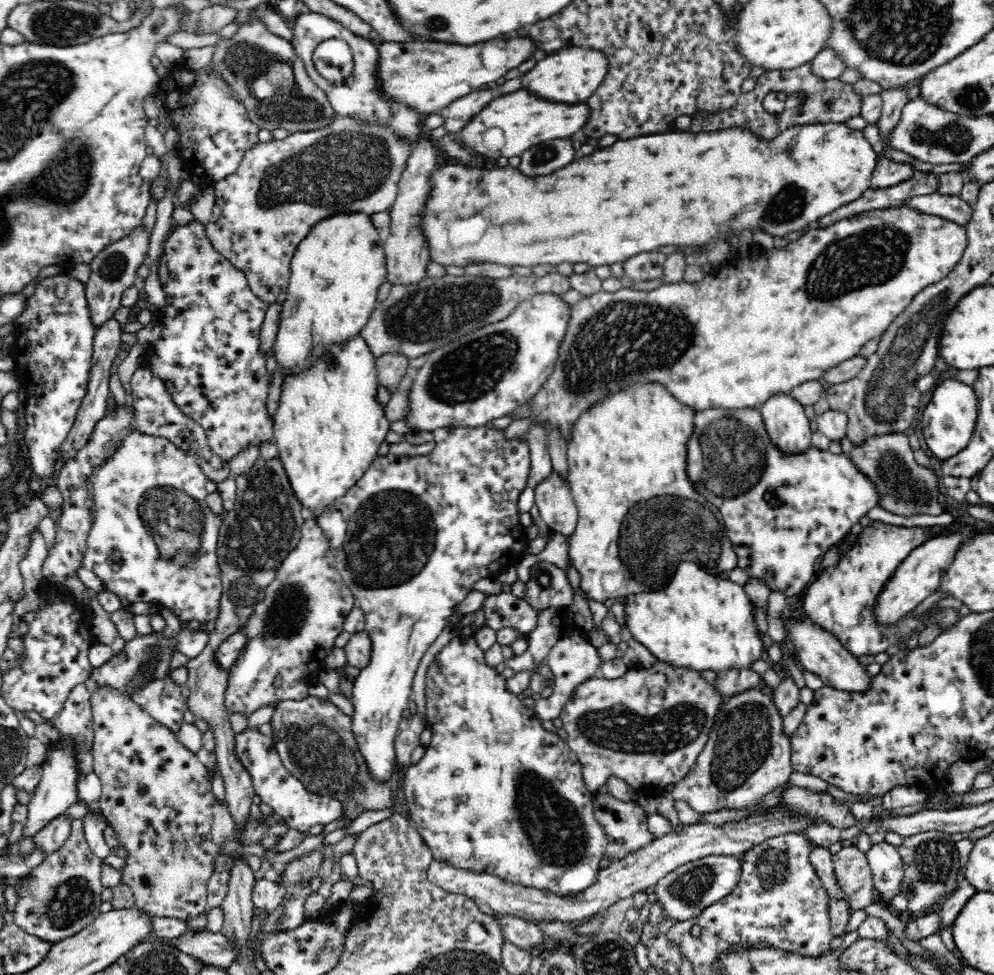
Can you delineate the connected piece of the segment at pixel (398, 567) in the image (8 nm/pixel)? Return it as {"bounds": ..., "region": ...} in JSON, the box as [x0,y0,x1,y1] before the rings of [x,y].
{"bounds":[317,426,531,782],"region":[[[477,426],[470,427],[446,427],[433,431],[434,450],[426,455],[416,456],[396,456],[387,453],[377,456],[370,463],[369,469],[363,474],[363,477],[343,496],[340,497],[329,510],[329,513],[317,518],[317,525],[326,535],[330,548],[336,557],[338,572],[342,575],[344,582],[352,591],[355,598],[355,604],[364,613],[365,631],[368,633],[371,641],[371,659],[360,674],[355,678],[354,688],[352,688],[351,702],[354,705],[354,716],[352,716],[352,729],[358,748],[362,756],[366,759],[369,771],[374,779],[378,781],[389,782],[394,762],[397,758],[394,754],[394,736],[398,732],[399,723],[403,720],[402,712],[404,709],[412,707],[408,696],[412,692],[412,684],[421,658],[424,656],[430,646],[440,633],[445,629],[448,617],[456,612],[458,605],[472,591],[472,584],[482,580],[482,578],[498,579],[498,576],[506,572],[510,566],[516,566],[520,560],[526,558],[528,539],[525,537],[525,531],[518,521],[518,497],[527,486],[531,469],[530,447],[524,439],[507,438],[504,435],[504,428]]]}

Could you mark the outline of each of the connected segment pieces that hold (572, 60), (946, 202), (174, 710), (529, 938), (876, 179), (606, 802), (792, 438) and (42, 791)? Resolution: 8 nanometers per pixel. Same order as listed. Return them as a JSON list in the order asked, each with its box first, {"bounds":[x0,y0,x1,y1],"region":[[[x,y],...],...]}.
[{"bounds":[520,46,609,104],"region":[[[581,46],[566,47],[547,54],[520,78],[525,91],[554,103],[576,104],[594,94],[608,72],[609,64],[604,53]]]},{"bounds":[901,193,973,227],"region":[[[938,193],[912,196],[910,199],[905,199],[905,204],[901,205],[901,207],[903,206],[915,212],[933,214],[953,222],[958,222],[958,224],[964,225],[964,227],[967,227],[968,222],[970,222],[970,216],[973,214],[973,208],[970,208],[966,202],[963,202],[960,196],[944,196]]]},{"bounds":[131,676,189,733],"region":[[[169,676],[164,680],[148,682],[131,699],[142,711],[148,712],[157,722],[177,733],[184,724],[189,691],[176,686]]]},{"bounds":[499,914,545,952],"region":[[[500,914],[499,920],[504,938],[518,948],[530,952],[533,948],[545,944],[544,934],[537,924],[525,918],[512,918],[504,914]]]},{"bounds":[871,156,922,188],"region":[[[880,156],[871,173],[871,188],[889,188],[914,178],[918,172],[922,171],[917,170],[914,165],[898,163],[888,157]]]},{"bounds":[591,792,655,863],"region":[[[596,792],[591,801],[594,820],[600,823],[604,833],[606,833],[607,844],[604,857],[609,858],[610,863],[622,860],[626,855],[654,842],[655,836],[647,827],[646,816],[648,814],[637,801],[623,802],[618,800],[618,798],[614,798],[609,792]]]},{"bounds":[761,394,812,455],"region":[[[777,394],[761,406],[761,415],[766,432],[772,444],[786,455],[799,455],[812,448],[809,418],[804,413],[804,406],[791,394]]]},{"bounds":[23,738,81,836],"region":[[[58,738],[56,743],[49,746],[44,751],[41,761],[43,767],[43,776],[38,788],[30,795],[27,804],[28,814],[24,821],[23,836],[33,836],[39,830],[42,830],[52,818],[63,814],[78,800],[78,778],[79,774],[79,750],[81,744],[73,738]]]}]

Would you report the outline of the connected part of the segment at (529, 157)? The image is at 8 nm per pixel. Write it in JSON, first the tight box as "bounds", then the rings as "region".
{"bounds":[519,138,576,176],"region":[[[552,138],[548,142],[538,142],[521,154],[519,168],[526,176],[544,176],[570,164],[576,150],[568,138]]]}

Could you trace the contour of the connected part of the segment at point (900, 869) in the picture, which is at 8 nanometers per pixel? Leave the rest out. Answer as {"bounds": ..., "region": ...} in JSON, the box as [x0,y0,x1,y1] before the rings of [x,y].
{"bounds":[866,841,905,903],"region":[[[884,841],[872,845],[866,855],[876,895],[882,903],[889,903],[902,890],[905,870],[901,854],[897,847]]]}

